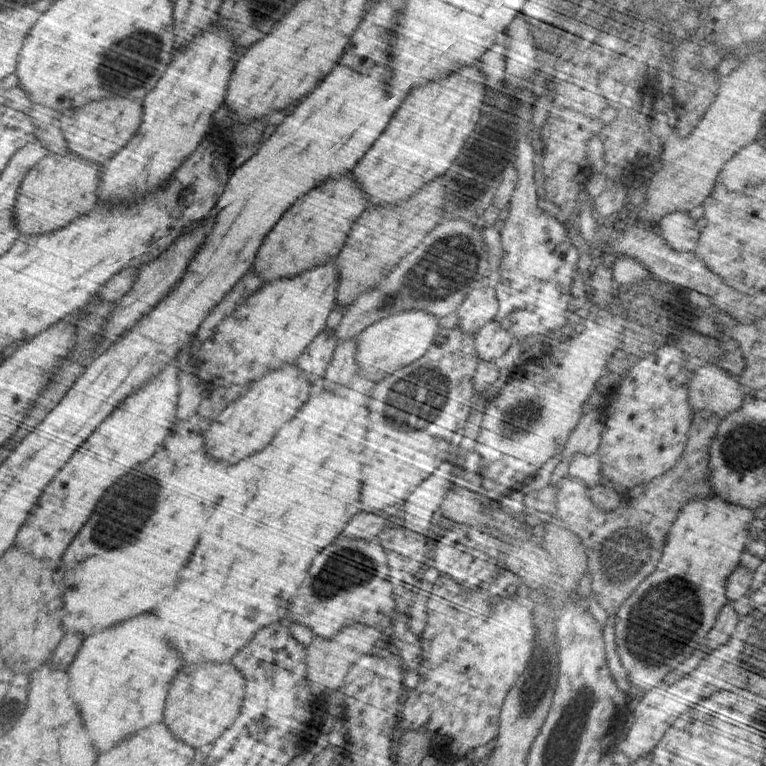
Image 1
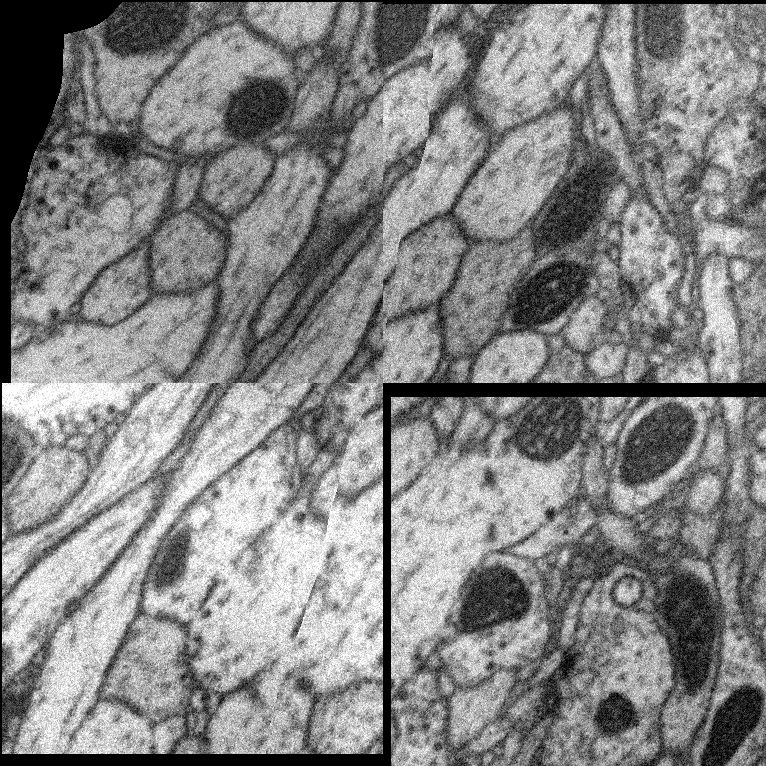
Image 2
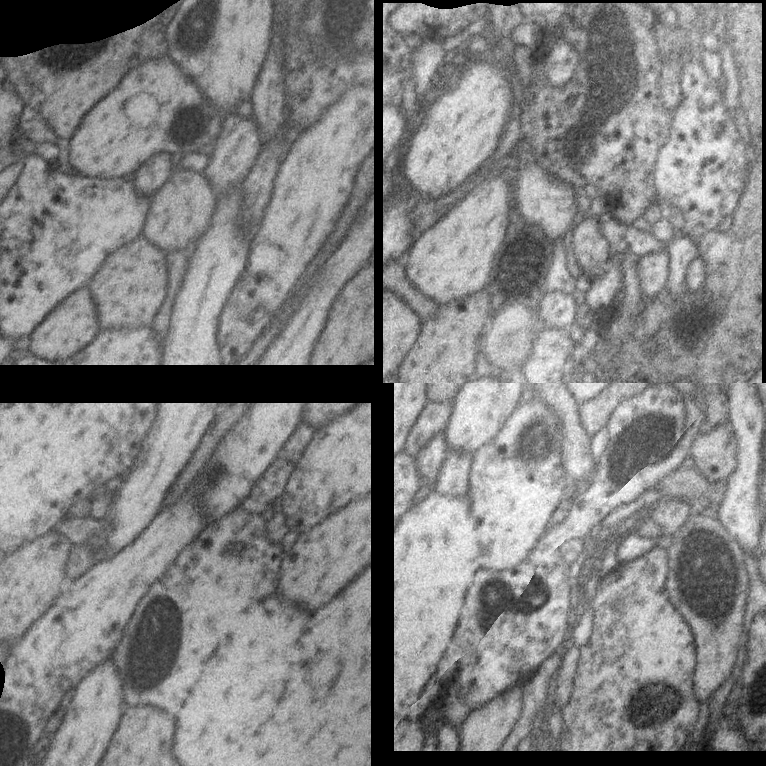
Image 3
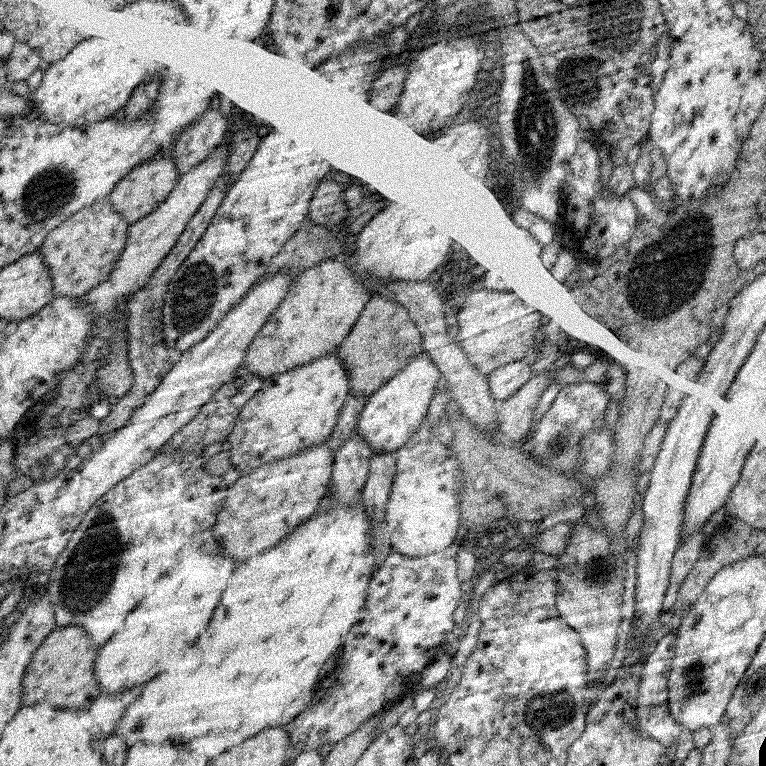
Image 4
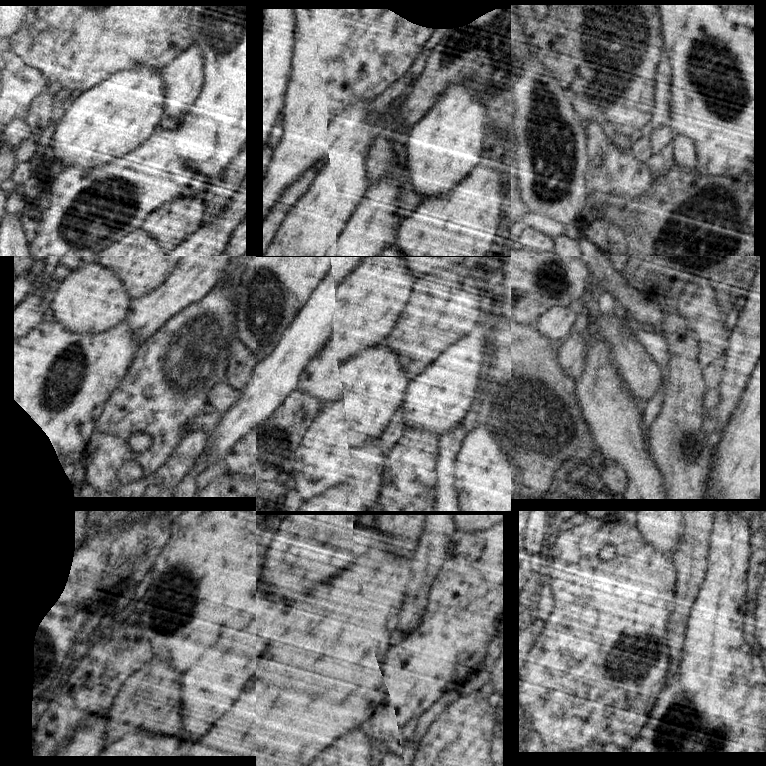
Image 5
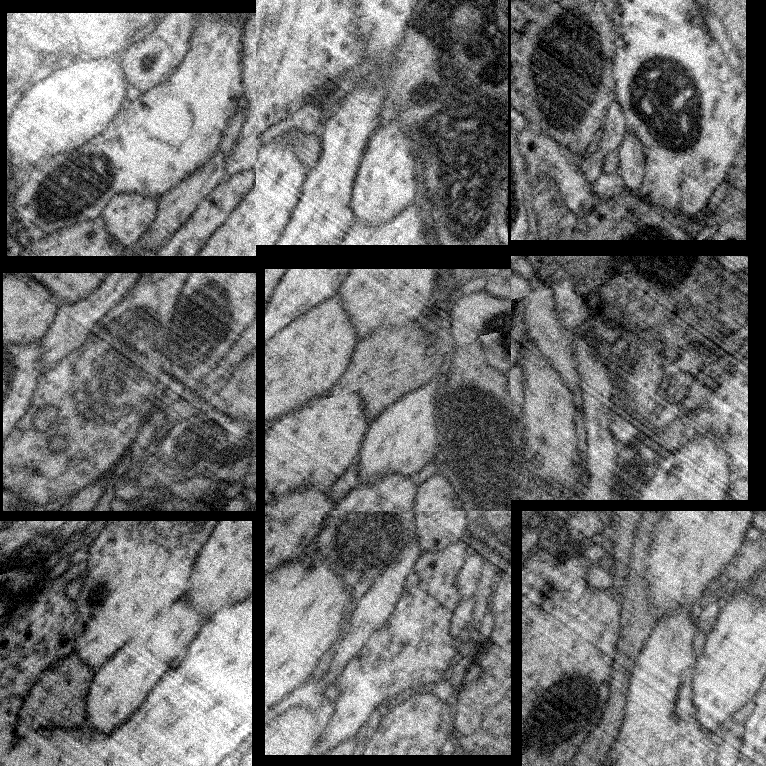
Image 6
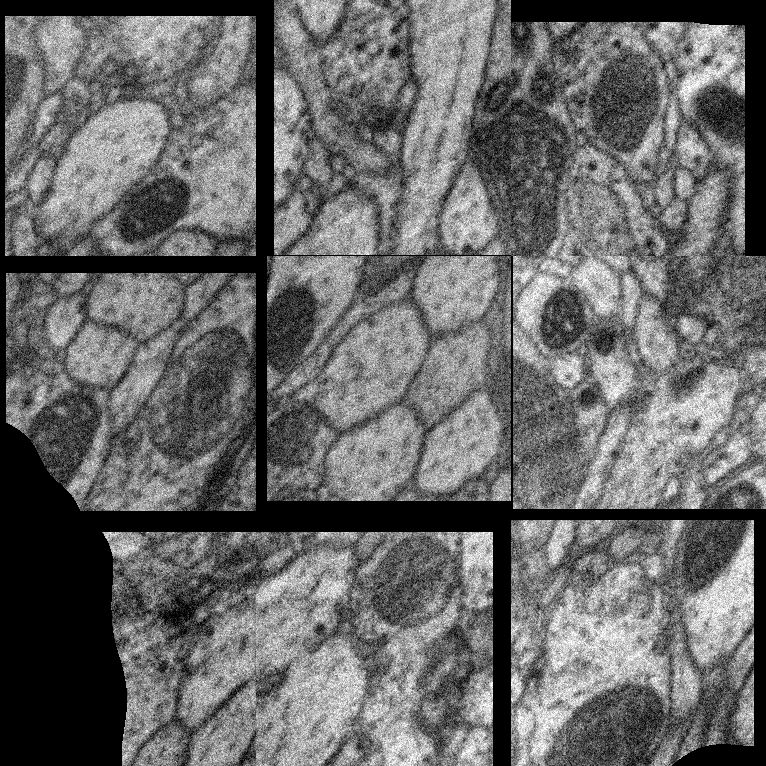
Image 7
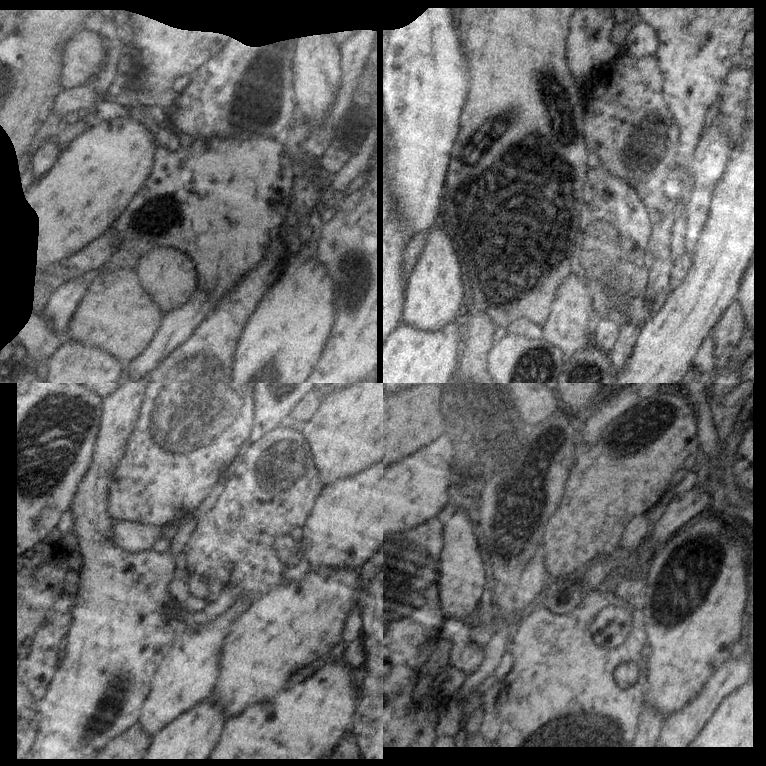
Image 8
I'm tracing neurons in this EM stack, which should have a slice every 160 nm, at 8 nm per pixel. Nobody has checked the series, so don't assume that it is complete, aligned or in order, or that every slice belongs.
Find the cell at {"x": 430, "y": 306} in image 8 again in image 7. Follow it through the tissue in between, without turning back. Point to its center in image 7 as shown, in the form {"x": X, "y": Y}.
{"x": 468, "y": 223}

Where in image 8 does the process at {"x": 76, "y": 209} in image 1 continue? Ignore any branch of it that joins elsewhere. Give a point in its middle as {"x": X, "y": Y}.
{"x": 116, "y": 315}

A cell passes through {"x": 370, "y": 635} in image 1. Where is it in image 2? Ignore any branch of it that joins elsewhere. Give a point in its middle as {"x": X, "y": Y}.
{"x": 470, "y": 709}

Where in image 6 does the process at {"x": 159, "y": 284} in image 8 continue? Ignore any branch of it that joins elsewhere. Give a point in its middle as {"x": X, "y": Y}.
{"x": 127, "y": 216}

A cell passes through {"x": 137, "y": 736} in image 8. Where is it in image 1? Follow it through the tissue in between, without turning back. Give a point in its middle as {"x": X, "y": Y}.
{"x": 20, "y": 605}

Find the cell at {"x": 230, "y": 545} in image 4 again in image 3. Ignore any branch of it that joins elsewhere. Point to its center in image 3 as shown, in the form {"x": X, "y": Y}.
{"x": 328, "y": 557}

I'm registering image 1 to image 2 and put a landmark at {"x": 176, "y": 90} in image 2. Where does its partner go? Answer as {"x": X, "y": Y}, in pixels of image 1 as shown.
{"x": 45, "y": 42}

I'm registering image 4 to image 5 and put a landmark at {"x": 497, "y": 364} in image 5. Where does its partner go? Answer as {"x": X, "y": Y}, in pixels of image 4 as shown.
{"x": 430, "y": 413}

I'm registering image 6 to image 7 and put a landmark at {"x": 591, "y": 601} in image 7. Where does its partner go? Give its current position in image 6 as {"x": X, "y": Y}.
{"x": 537, "y": 592}

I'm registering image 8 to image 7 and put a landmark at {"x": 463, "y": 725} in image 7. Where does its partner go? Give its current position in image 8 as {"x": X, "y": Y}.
{"x": 436, "y": 723}

